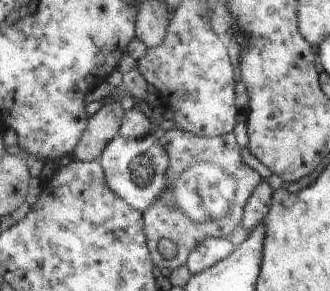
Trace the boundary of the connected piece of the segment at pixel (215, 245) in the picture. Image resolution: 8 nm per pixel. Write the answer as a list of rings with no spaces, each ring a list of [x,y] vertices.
[[[230,237],[205,240],[190,254],[188,268],[193,275],[201,274],[226,259],[235,249]]]

